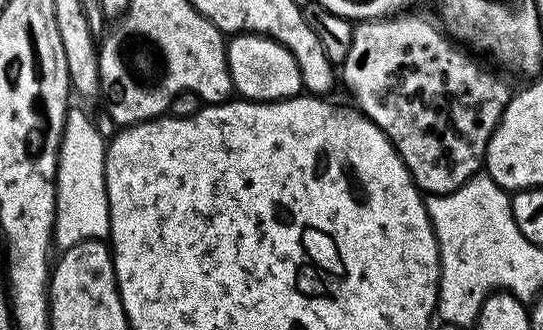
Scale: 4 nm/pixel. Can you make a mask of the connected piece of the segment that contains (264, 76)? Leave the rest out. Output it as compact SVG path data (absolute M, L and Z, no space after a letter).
M263 34L233 35L226 47L226 59L234 89L243 99L252 102L283 102L286 98L296 98L303 93L300 68L292 52Z

